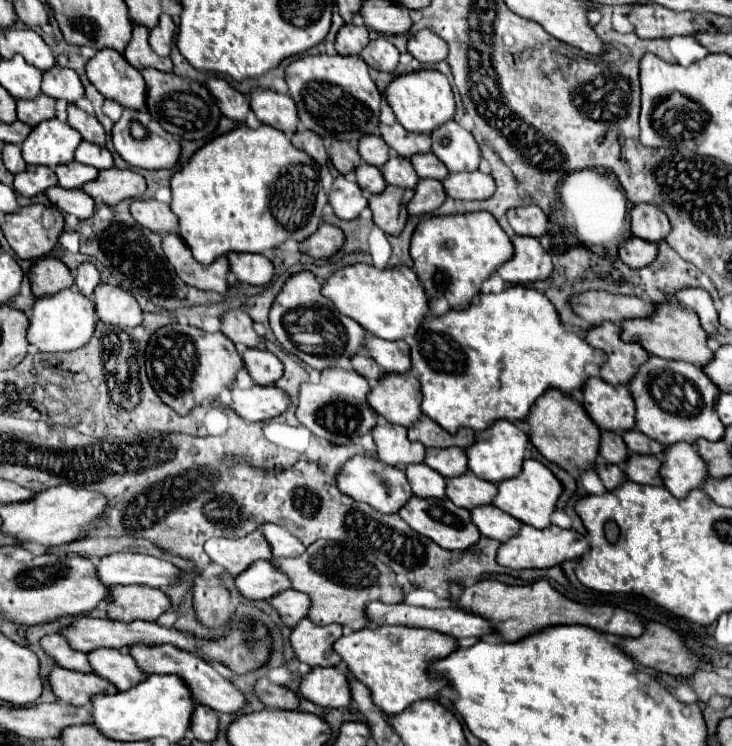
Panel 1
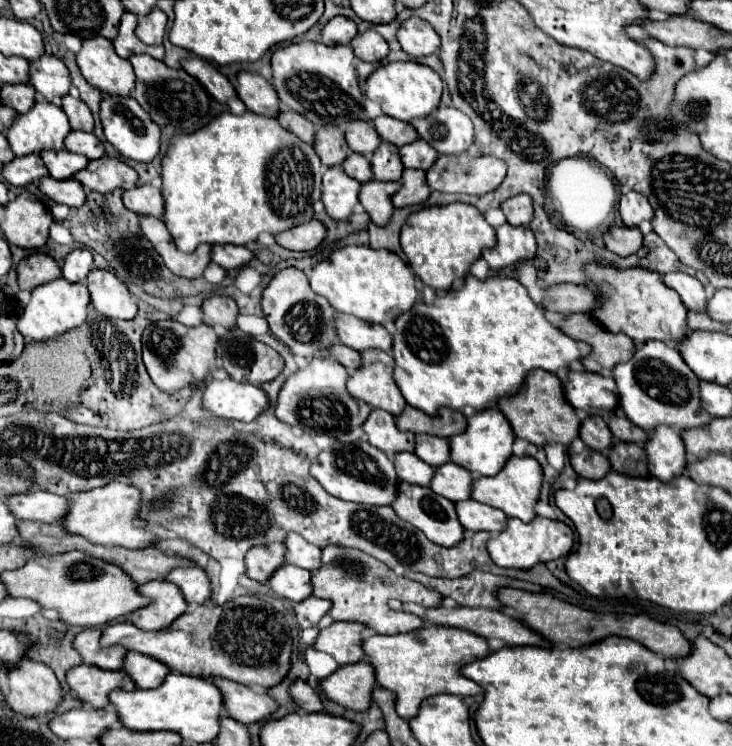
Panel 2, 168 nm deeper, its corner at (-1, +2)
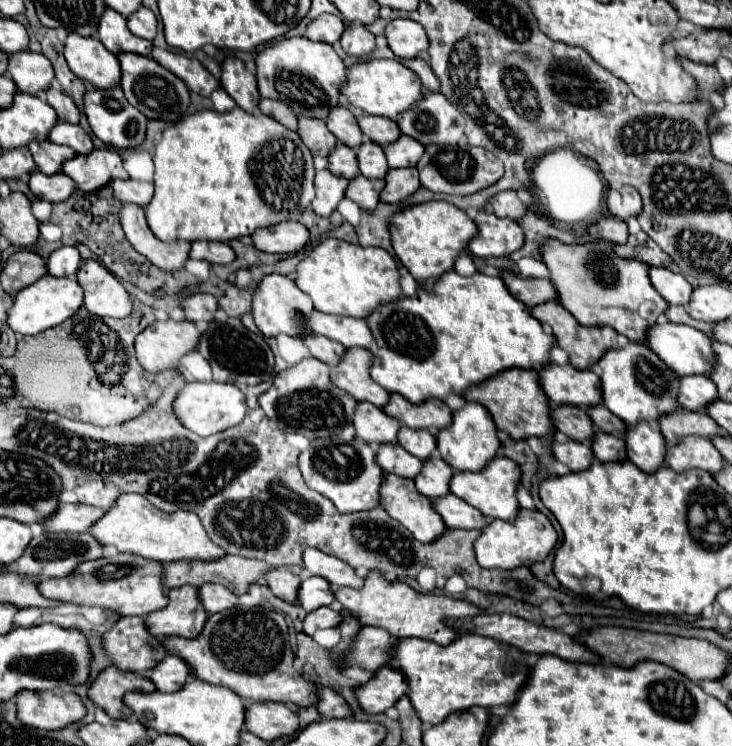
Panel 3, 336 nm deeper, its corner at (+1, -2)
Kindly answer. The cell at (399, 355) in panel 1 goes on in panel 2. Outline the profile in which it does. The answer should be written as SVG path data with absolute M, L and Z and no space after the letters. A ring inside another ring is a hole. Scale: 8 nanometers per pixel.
M338 314L336 316L336 332L342 344L362 352L362 350L384 350L392 352L392 334L372 322L364 322L354 316Z

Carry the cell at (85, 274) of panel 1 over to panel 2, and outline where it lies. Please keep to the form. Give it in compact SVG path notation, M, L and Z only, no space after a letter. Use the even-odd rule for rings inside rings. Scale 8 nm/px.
M78 248L66 256L64 266L62 266L62 276L68 282L80 282L82 284L82 282L86 282L86 276L90 274L92 268L94 268L94 258L92 258L90 250Z

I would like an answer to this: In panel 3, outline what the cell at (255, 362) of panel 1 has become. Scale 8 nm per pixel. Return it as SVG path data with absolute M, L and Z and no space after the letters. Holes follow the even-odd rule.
M228 318L226 322L210 322L208 330L200 336L196 350L212 366L212 376L216 382L250 386L268 380L268 376L272 374L274 354L268 348L264 336L246 330L238 318Z

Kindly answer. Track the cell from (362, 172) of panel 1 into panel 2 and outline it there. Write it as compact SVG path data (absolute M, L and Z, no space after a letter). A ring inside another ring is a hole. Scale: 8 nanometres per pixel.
M350 154L344 162L344 172L358 180L358 182L370 182L372 180L372 168L370 168L370 162L366 156L360 156L360 154Z

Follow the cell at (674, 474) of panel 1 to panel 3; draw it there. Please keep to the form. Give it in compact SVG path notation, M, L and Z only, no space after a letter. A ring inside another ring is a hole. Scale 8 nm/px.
M642 422L642 426L628 426L624 442L628 460L632 460L640 470L654 472L664 466L664 436L648 422Z

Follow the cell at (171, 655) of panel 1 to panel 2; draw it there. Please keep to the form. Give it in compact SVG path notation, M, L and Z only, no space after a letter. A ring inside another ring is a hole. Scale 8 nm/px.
M208 678L208 680L220 690L226 714L242 724L266 720L276 710L276 702L268 694L252 692L248 686L226 678Z

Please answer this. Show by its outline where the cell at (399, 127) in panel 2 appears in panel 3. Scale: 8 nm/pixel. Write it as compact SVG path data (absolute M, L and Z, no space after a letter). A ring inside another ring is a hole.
M362 116L362 118L358 118L358 126L366 138L370 138L372 142L376 142L380 146L390 144L390 142L398 140L398 136L400 136L396 122L390 118L382 118L382 116Z

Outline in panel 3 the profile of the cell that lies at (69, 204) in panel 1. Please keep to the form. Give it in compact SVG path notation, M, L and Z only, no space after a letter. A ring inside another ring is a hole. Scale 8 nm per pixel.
M40 170L30 172L28 186L36 198L42 198L48 202L64 202L74 190L74 182L66 174L58 172L52 176L46 176Z

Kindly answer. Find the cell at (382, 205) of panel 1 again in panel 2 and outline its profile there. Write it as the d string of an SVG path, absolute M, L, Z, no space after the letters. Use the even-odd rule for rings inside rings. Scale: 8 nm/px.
M366 182L360 190L360 204L366 208L370 220L378 226L386 226L394 214L392 194L400 190L400 182Z

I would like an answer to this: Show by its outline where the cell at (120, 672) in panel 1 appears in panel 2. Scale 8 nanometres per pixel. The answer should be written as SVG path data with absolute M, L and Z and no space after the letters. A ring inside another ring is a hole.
M126 652L122 672L126 672L138 688L156 688L170 672L162 662L140 652Z

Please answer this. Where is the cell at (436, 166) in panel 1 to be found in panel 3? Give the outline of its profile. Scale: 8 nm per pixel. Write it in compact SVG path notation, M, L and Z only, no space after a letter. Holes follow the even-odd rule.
M400 136L398 142L392 142L390 146L384 148L386 160L390 168L404 168L404 166L416 166L418 160L424 154L424 146L410 138L410 136Z

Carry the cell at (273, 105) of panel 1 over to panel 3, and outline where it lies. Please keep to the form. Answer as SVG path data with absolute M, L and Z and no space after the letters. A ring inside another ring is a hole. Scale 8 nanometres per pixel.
M226 58L222 62L220 84L236 102L236 106L240 106L246 112L258 112L260 94L256 88L256 76L246 70L242 60Z

